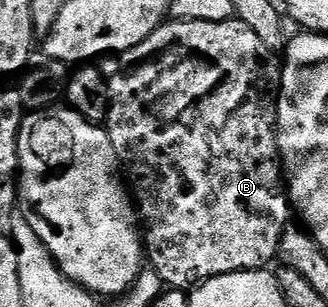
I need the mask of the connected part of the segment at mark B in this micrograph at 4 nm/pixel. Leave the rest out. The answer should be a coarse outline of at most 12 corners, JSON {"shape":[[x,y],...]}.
{"shape":[[167,21],[104,130],[159,284],[261,271],[292,219],[282,63]]}

